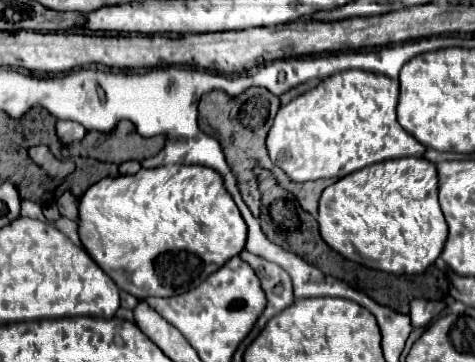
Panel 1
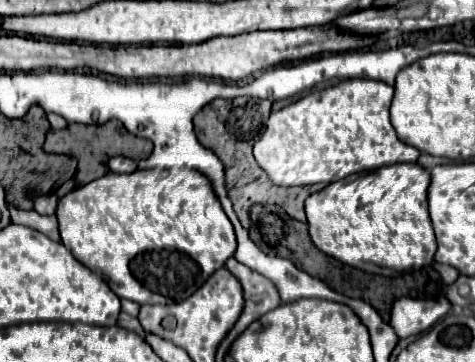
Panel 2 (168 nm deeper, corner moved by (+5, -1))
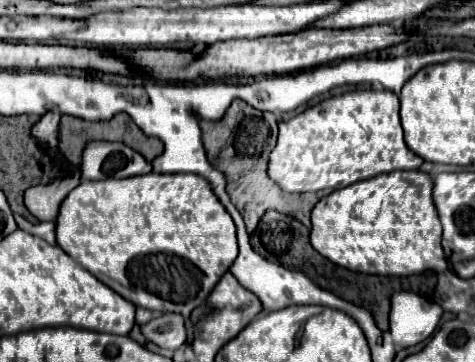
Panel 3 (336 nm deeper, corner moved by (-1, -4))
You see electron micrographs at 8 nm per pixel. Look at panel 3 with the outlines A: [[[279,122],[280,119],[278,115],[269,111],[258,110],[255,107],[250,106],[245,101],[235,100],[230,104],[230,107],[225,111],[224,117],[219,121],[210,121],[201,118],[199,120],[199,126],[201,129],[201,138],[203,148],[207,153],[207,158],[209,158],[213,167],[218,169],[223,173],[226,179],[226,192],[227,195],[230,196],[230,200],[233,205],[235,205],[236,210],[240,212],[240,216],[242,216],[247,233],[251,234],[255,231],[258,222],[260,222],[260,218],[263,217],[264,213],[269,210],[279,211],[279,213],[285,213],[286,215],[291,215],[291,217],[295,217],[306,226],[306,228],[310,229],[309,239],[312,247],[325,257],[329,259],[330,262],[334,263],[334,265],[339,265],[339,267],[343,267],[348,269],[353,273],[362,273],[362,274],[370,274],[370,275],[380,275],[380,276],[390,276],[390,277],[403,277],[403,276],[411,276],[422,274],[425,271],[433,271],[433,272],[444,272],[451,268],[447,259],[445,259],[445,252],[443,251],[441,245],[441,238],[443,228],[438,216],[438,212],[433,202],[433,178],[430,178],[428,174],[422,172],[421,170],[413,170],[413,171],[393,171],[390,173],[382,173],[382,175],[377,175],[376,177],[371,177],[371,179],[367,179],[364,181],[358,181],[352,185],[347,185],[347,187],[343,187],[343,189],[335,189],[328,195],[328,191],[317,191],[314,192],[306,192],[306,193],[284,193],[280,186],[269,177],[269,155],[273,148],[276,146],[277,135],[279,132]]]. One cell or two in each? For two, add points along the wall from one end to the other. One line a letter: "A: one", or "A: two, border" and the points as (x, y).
A: two, border (327, 195), (313, 207), (310, 214), (310, 228)

